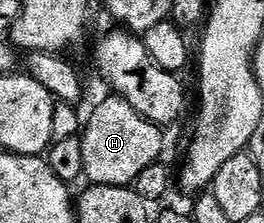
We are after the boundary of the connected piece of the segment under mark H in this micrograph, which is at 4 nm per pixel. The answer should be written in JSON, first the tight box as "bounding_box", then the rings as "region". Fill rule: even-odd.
{"bounding_box":[80,97,165,187],"region":[[[108,97],[93,112],[83,127],[83,134],[80,136],[83,145],[83,165],[85,166],[84,178],[90,184],[115,185],[116,187],[127,187],[136,184],[139,173],[147,169],[147,165],[158,162],[165,151],[165,135],[160,126],[147,117],[143,117],[132,107],[128,101],[120,97]]]}

